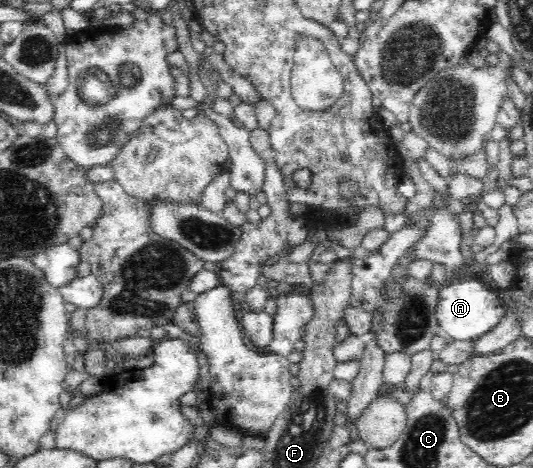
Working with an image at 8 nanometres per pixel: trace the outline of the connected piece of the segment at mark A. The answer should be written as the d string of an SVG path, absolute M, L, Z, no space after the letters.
M469 274L456 277L445 285L439 293L437 320L443 335L450 335L454 341L476 341L506 315L507 307L499 290L487 288L484 283L472 278Z

